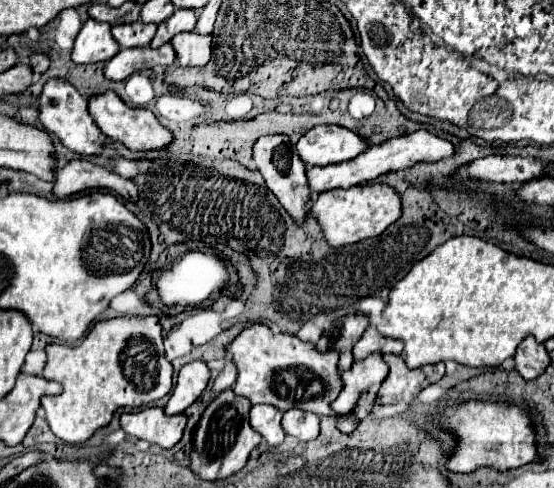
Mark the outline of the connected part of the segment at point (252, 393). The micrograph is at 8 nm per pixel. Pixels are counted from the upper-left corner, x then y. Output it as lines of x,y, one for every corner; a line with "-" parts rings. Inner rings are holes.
263,323
245,327
229,345
227,353
237,365
237,381
233,391
251,401
251,405
267,403
279,411
299,407
317,415
333,415
329,403
341,391
337,371
337,353
319,353
315,345
299,341
289,333
273,333

